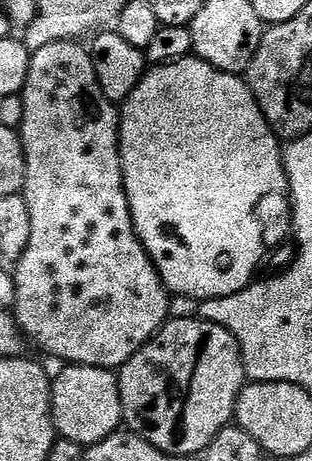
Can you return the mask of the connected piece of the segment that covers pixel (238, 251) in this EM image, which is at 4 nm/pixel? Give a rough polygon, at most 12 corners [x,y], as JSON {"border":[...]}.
{"border":[[191,56],[120,106],[171,295],[227,298],[292,230],[284,146]]}

